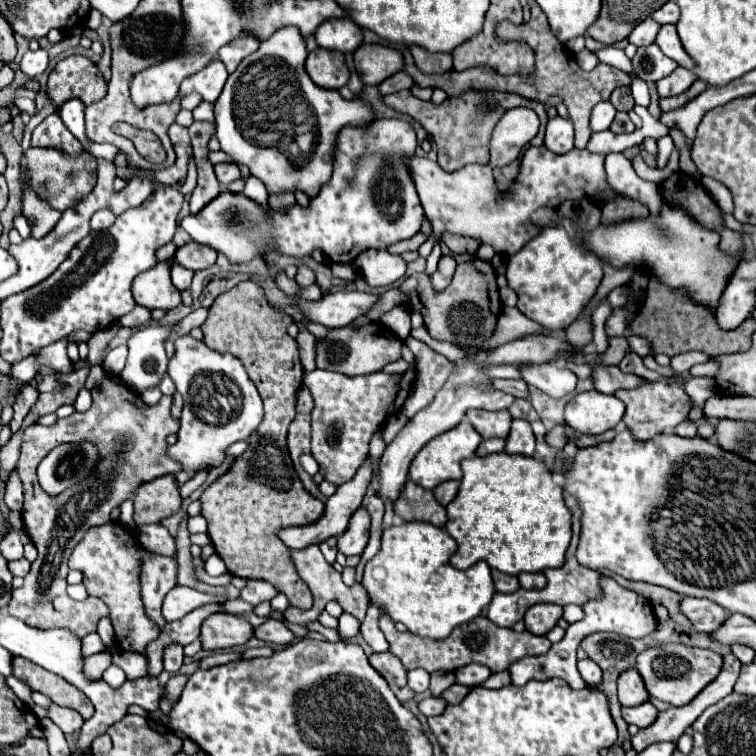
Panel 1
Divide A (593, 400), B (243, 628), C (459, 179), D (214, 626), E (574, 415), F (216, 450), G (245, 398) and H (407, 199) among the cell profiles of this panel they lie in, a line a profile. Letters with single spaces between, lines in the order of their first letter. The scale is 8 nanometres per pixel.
A E
B D
C
F G
H

